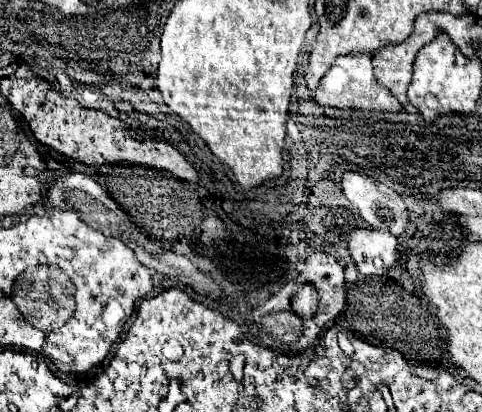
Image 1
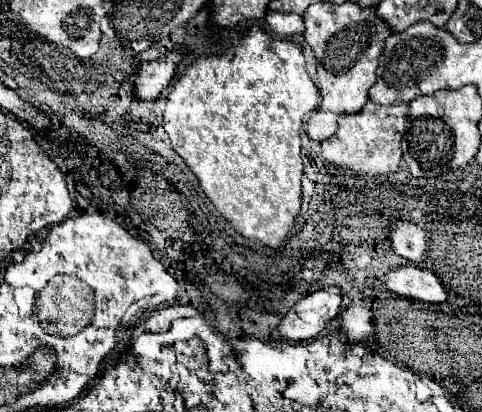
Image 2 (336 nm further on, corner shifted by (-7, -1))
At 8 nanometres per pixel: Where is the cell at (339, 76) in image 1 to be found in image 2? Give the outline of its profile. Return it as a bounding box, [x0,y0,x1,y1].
[321,102,409,176]

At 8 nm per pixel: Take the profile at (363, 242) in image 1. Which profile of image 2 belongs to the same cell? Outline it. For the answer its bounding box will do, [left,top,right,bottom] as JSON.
[383,264,447,304]

